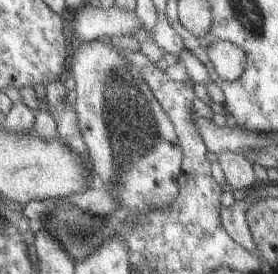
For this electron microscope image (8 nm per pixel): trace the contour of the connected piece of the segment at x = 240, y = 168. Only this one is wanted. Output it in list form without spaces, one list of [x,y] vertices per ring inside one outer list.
[[[220,151],[216,155],[223,172],[224,183],[229,185],[231,191],[233,189],[248,191],[256,180],[251,169],[252,162],[243,154],[235,152]]]

